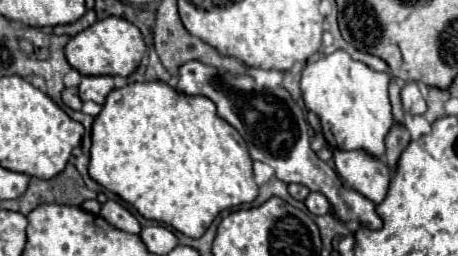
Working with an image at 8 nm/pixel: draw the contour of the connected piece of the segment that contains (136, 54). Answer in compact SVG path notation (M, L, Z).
M109 16L105 20L97 20L93 26L79 32L77 36L73 36L65 46L65 56L67 56L67 62L71 64L71 68L79 70L85 76L99 76L99 74L129 76L141 64L145 50L147 50L147 46L143 42L139 28L135 28L131 22L127 22L123 18Z

